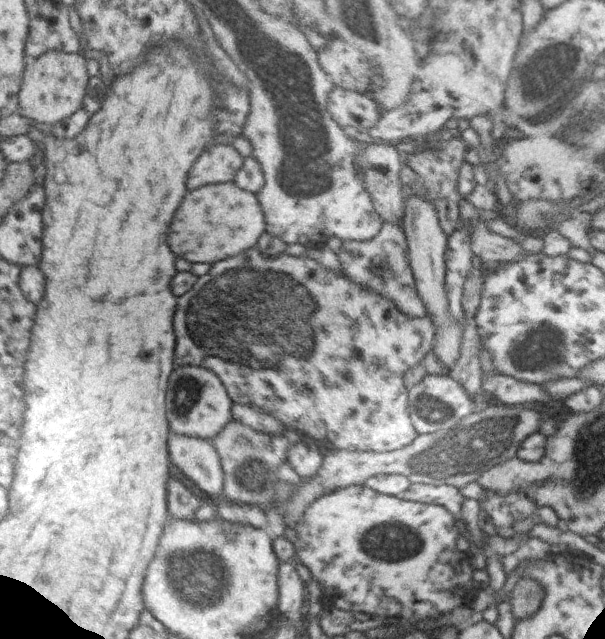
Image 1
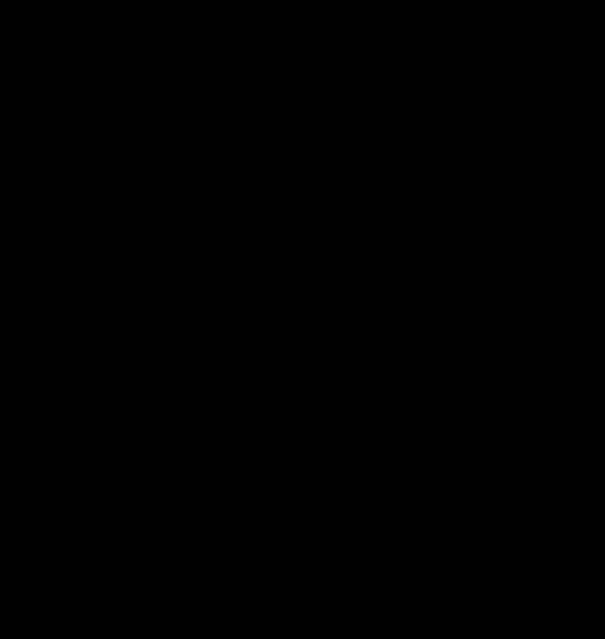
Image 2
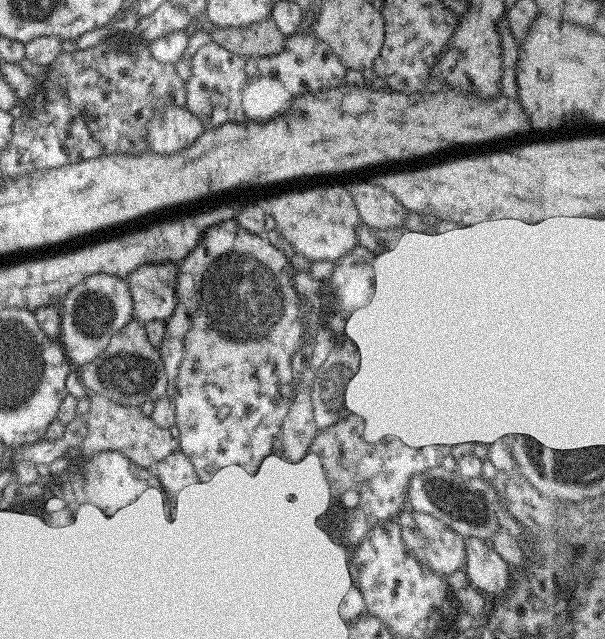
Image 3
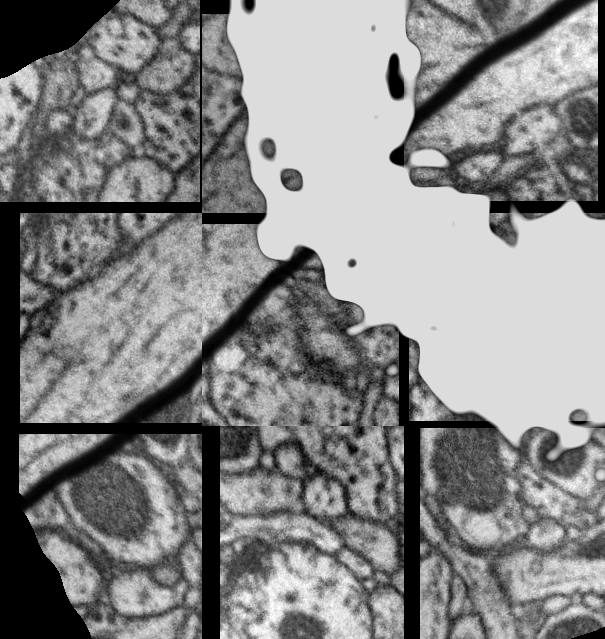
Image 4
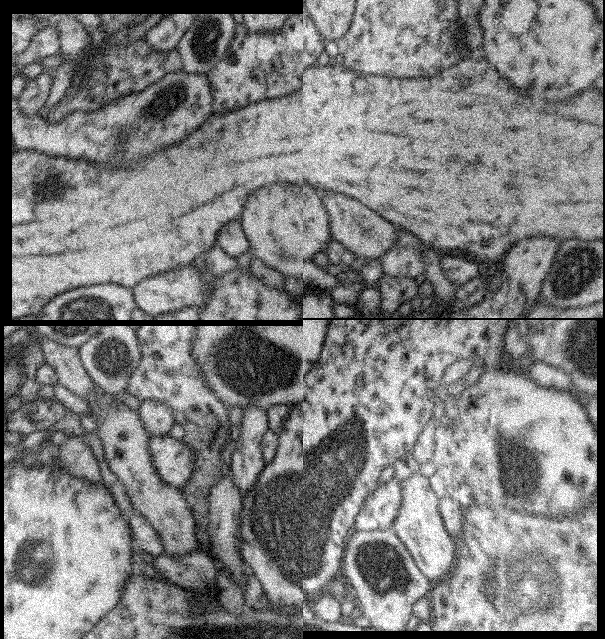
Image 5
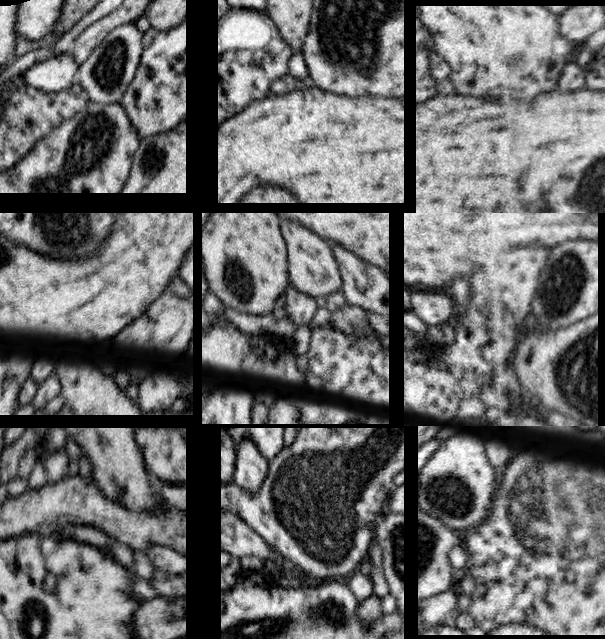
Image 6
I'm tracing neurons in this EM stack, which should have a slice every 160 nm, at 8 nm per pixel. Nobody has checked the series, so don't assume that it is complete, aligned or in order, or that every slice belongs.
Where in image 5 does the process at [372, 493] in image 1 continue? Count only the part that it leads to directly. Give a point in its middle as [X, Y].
[20, 567]

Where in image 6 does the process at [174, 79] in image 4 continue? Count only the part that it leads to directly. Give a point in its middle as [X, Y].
[174, 1]

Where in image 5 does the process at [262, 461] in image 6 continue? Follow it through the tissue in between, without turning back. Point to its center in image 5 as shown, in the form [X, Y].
[224, 505]

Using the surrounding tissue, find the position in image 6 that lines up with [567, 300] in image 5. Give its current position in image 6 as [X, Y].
[554, 326]

